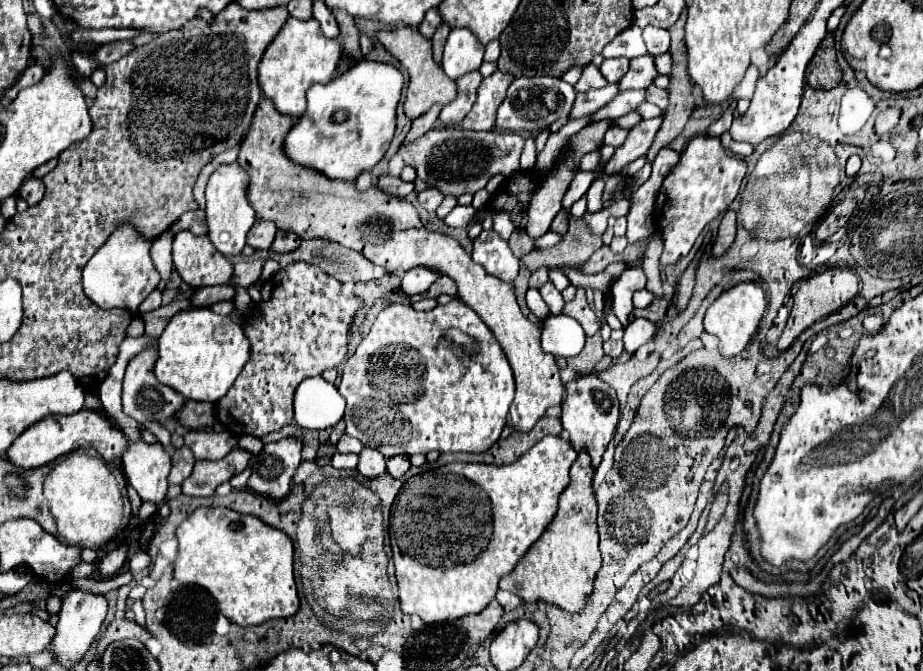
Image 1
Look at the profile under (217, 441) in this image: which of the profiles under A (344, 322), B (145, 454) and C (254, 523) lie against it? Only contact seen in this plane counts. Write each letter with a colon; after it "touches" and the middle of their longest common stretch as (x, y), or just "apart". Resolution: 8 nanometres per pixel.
A: touches (232, 432)
B: apart
C: apart

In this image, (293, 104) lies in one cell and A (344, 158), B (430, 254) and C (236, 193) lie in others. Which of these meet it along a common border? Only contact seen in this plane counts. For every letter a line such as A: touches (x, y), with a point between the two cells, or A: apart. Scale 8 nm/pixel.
A: touches (307, 91)
B: touches (277, 109)
C: apart

